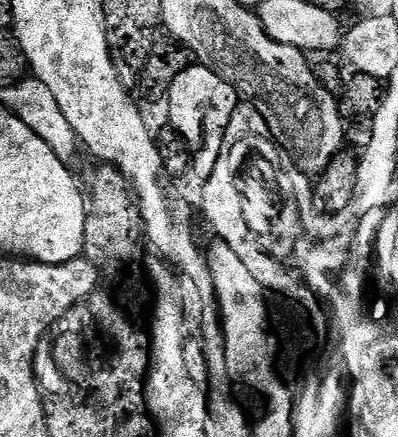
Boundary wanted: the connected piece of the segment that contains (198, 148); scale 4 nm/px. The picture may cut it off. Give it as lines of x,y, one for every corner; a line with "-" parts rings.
201,64
186,67
172,84
168,95
170,102
169,125
180,132
180,136
190,147
192,155
192,174
199,180
212,176
216,160
220,160
220,150
224,148
225,132
235,121
234,109
240,103
238,91
229,86
216,72

